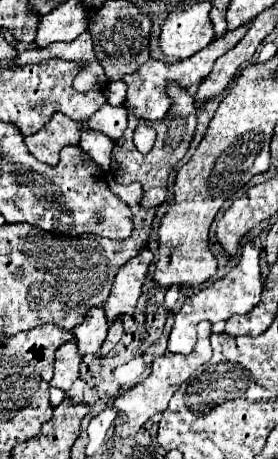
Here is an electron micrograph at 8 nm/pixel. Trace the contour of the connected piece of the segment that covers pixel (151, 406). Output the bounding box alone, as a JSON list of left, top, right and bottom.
[112,322,212,436]

